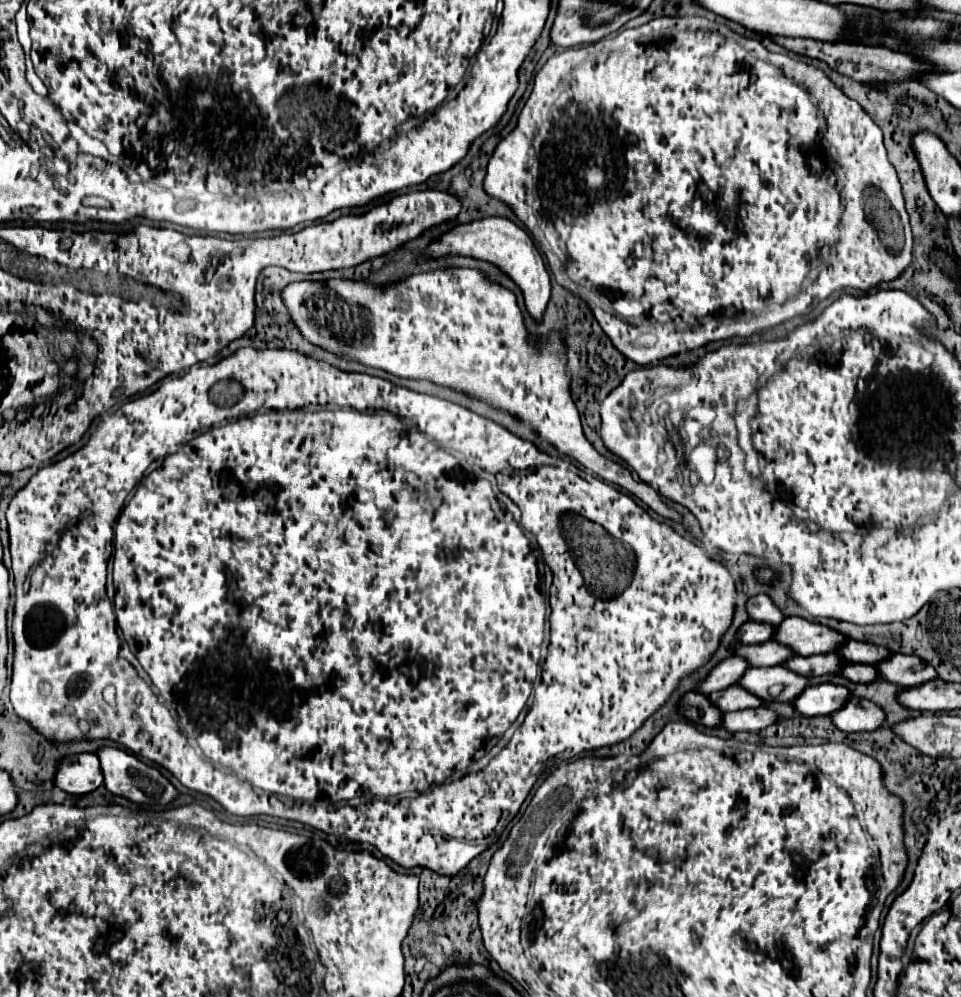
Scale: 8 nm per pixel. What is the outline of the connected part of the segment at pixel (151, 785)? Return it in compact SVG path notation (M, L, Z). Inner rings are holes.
M100 747L96 751L96 755L98 755L100 763L102 763L104 785L114 795L126 797L132 803L146 805L146 807L164 807L164 805L168 805L178 795L174 785L156 767L150 767L150 765L142 763L136 755L132 755L132 753L124 751L124 749L118 749L118 747Z

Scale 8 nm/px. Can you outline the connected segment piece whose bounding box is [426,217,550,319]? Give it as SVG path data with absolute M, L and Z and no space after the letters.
M484 217L484 219L472 221L468 225L456 225L450 233L440 237L436 243L432 243L426 249L426 255L430 255L430 257L440 257L440 255L450 255L450 253L470 255L470 257L478 257L478 259L498 265L522 289L528 311L536 319L542 317L542 311L546 309L546 303L550 299L550 275L544 267L542 255L538 253L534 241L526 233L526 229L518 227L516 223L512 223L510 219L504 219L504 217Z

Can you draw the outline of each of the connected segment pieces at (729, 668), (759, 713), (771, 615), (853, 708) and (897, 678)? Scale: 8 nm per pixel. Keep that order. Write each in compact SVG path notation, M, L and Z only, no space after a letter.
M726 657L722 659L708 675L696 685L696 691L702 695L710 695L714 691L722 691L738 681L742 673L748 669L748 663L742 657Z
M760 705L756 709L744 709L744 711L734 711L734 713L724 713L722 717L722 729L730 731L730 733L738 733L738 731L760 731L768 725L772 725L778 719L778 715L774 711L770 711L768 707Z
M764 593L750 597L746 601L746 611L748 617L754 621L762 621L762 623L772 623L772 625L780 625L780 621L784 619L782 611L772 603L772 599Z
M850 697L842 709L830 713L830 719L846 733L874 731L884 723L884 711L864 697Z
M902 653L890 655L886 661L880 661L876 665L876 669L878 669L878 677L880 679L896 683L900 687L922 685L922 683L938 677L934 667L924 663L920 657L902 655Z

